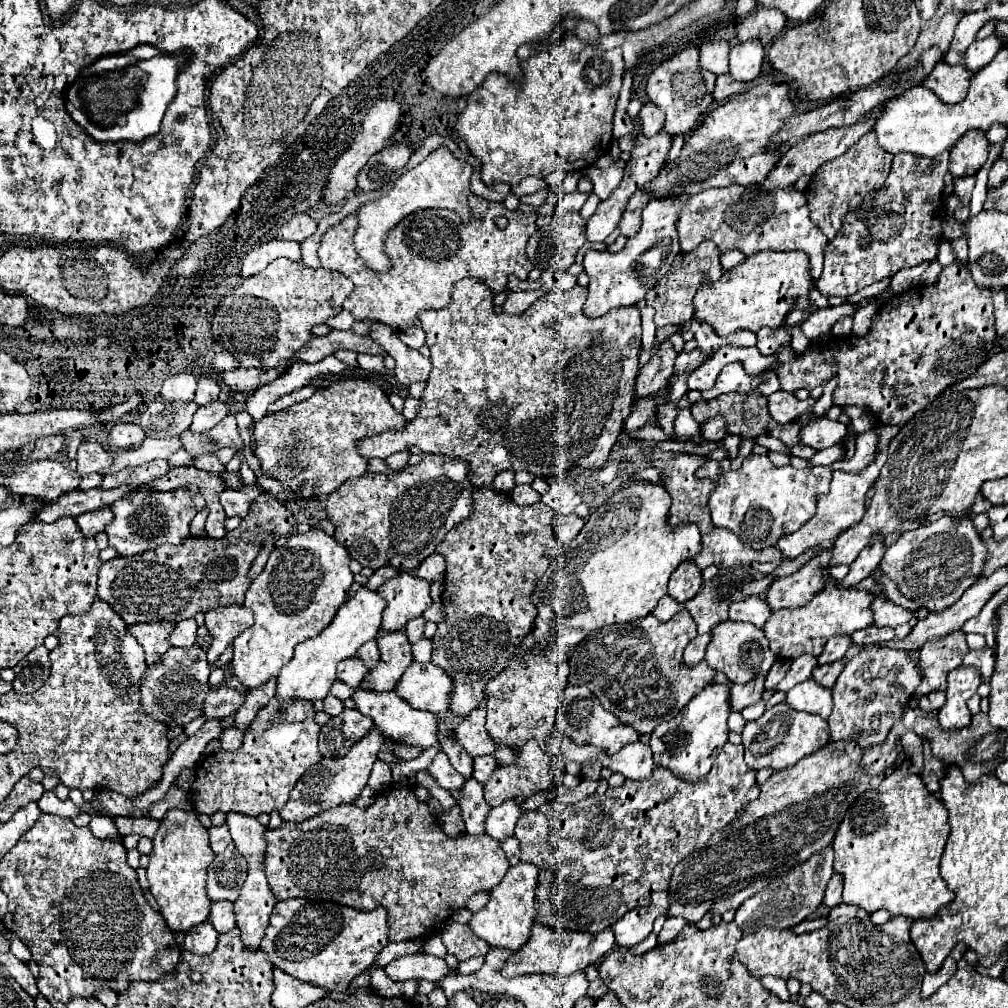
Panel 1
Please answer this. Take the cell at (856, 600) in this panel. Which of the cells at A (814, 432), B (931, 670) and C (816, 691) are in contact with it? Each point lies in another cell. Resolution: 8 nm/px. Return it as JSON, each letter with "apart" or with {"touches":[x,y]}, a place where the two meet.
{"A":"apart","B":"apart","C":"apart"}

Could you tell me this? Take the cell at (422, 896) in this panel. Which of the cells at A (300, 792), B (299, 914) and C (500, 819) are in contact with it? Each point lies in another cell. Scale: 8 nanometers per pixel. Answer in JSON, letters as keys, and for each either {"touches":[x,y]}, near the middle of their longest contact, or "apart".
{"A":{"touches":[318,813]},"B":{"touches":[345,905]},"C":{"touches":[491,836]}}

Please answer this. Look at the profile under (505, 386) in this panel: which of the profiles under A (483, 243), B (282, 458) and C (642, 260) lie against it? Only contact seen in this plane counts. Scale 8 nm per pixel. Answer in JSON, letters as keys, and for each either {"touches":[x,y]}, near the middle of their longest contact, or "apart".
{"A":{"touches":[452,293]},"B":{"touches":[375,434]},"C":{"touches":[605,312]}}

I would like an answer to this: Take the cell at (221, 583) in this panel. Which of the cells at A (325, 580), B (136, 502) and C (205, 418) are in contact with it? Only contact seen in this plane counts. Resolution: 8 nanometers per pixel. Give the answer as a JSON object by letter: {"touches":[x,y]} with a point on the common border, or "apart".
{"A":{"touches":[245,593]},"B":{"touches":[155,547]},"C":"apart"}

